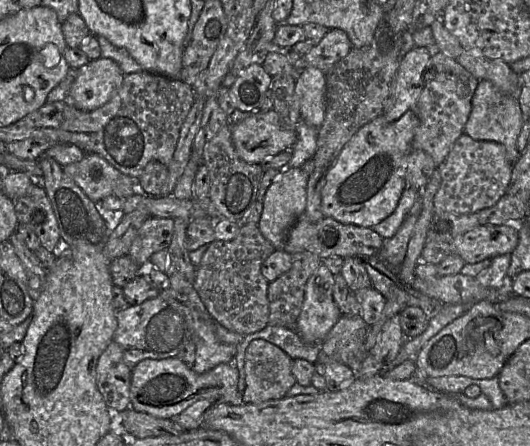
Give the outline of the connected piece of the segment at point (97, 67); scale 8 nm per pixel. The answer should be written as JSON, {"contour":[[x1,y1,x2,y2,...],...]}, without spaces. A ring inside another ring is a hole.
{"contour":[[110,58,89,61,76,71,67,100,81,111,92,111,106,104,119,91,125,74]]}

